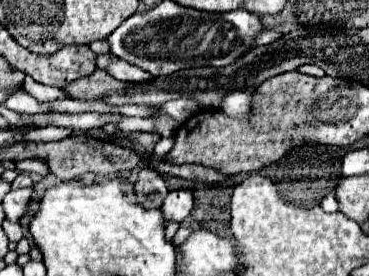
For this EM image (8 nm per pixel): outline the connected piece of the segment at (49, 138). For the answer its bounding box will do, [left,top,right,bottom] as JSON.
[24,126,72,142]

